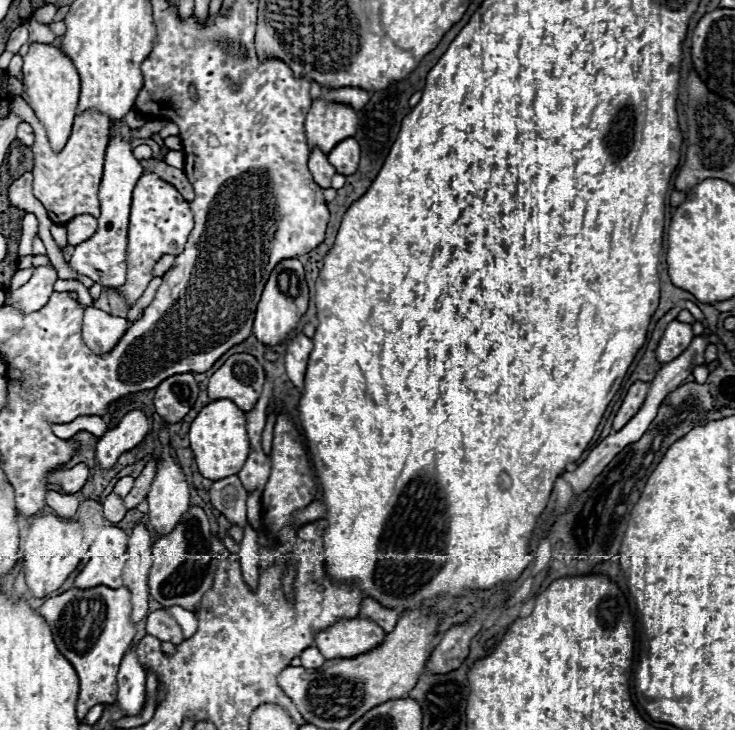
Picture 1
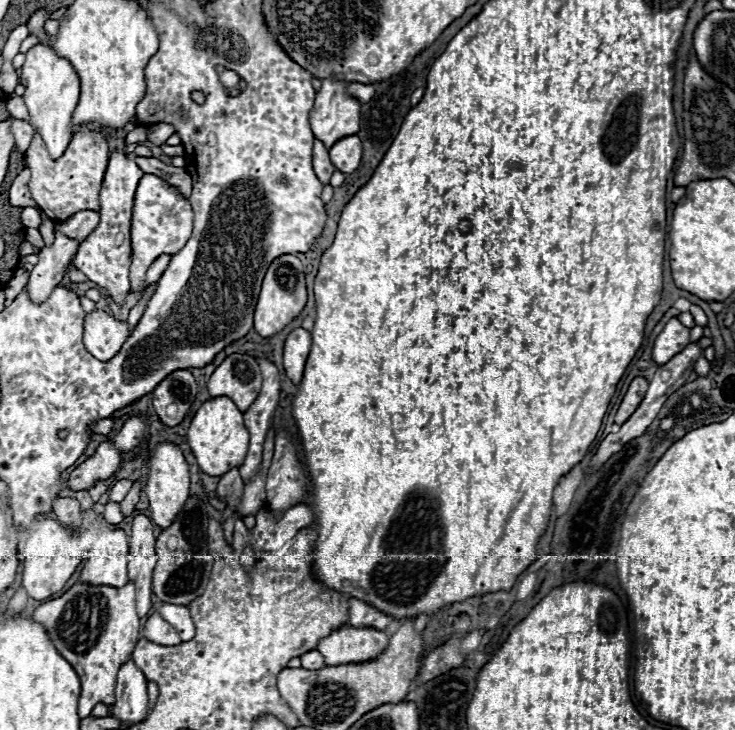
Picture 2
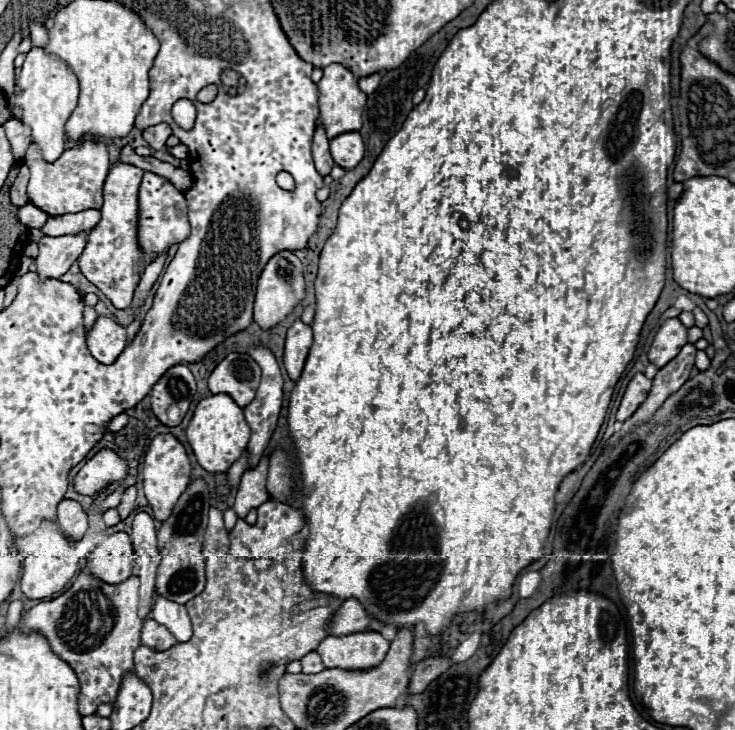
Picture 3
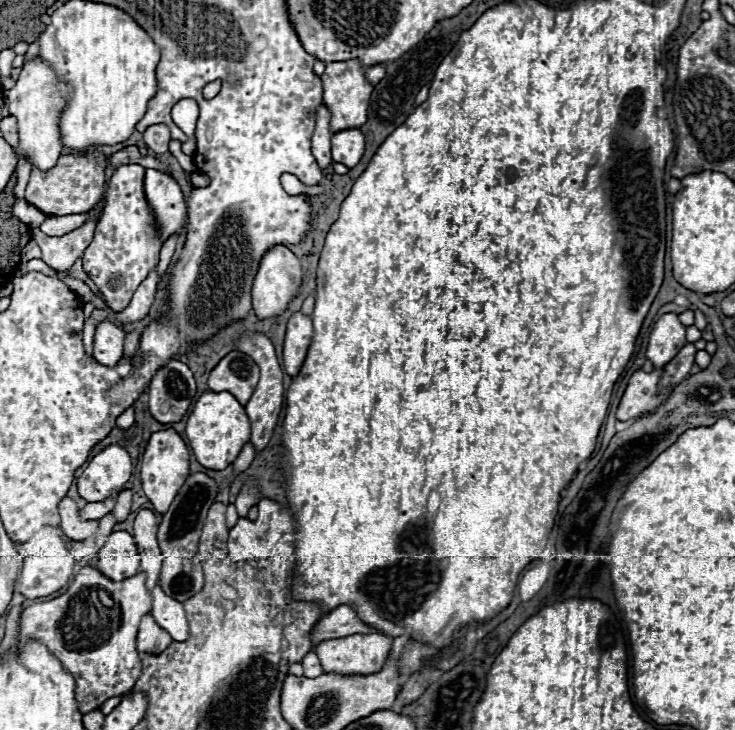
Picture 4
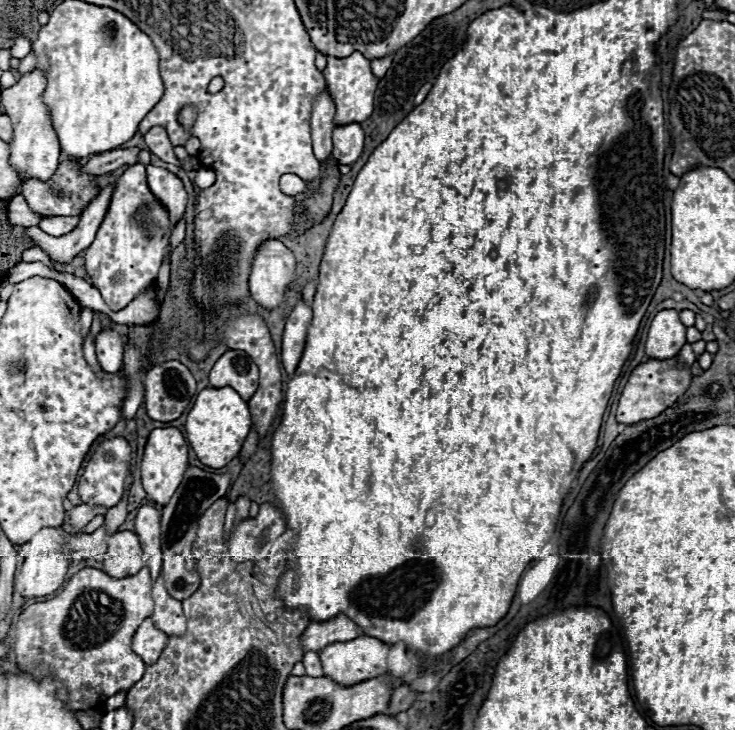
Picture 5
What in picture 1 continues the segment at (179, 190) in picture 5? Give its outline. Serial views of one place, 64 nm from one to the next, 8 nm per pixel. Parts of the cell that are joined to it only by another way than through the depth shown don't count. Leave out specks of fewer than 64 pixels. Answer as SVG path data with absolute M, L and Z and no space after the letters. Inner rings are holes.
M144 174L138 180L134 194L132 194L132 214L130 214L130 232L128 232L128 276L126 276L126 284L120 288L118 294L124 296L130 304L134 304L146 290L148 282L152 280L152 268L160 260L160 256L180 254L192 228L194 228L192 210L190 210L190 204L182 198L182 194L172 184L160 180L156 174Z

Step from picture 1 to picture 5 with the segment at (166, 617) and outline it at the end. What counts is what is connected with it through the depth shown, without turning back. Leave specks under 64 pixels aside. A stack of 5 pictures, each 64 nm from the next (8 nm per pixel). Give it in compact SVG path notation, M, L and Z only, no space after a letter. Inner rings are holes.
M146 618L132 638L132 650L146 662L146 666L150 666L158 660L162 648L166 646L166 640L168 636L162 630L154 628L152 620Z

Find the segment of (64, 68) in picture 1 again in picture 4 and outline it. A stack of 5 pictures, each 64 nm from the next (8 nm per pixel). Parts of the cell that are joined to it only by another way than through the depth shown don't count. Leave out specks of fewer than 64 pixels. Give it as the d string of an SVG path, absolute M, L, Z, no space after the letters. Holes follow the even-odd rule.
M40 58L30 60L22 68L22 74L16 80L16 86L4 92L4 104L10 116L16 118L16 126L18 126L18 154L20 158L24 158L26 162L30 162L34 168L42 172L48 172L50 168L54 168L62 154L58 120L60 120L60 110L68 100L68 96L70 96L70 86L62 84L54 76L50 66Z

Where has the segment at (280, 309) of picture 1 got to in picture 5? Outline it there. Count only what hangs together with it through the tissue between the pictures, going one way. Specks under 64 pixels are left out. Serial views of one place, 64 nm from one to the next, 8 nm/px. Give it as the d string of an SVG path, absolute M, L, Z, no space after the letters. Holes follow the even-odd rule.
M264 240L252 258L248 280L252 298L268 310L280 306L284 290L294 278L294 270L294 254L280 240Z

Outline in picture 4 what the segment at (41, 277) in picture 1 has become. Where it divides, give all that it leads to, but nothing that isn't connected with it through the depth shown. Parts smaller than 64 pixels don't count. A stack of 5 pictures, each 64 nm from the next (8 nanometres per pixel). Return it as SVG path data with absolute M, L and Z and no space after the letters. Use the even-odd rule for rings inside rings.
M92 216L80 228L64 236L48 236L40 232L40 228L32 228L32 236L36 244L42 248L42 260L56 272L68 270L82 256L82 252L90 246L94 238L96 220L98 218Z

